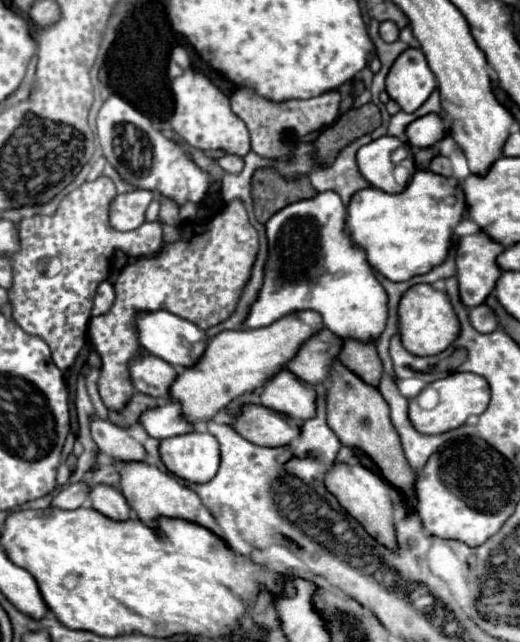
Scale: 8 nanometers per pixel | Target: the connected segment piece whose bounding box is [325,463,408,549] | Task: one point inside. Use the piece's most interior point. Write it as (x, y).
(366, 495)

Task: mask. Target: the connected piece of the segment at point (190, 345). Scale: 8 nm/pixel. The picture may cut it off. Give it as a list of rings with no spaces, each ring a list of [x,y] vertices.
[[[147,311],[139,313],[135,317],[135,331],[137,331],[137,341],[139,347],[145,349],[147,353],[161,357],[163,361],[175,365],[175,367],[189,367],[195,363],[197,357],[201,357],[205,345],[207,345],[207,335],[203,329],[199,329],[195,323],[177,317],[169,311]]]

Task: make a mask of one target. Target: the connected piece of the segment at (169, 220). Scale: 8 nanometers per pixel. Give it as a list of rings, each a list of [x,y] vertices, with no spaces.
[[[159,195],[159,203],[161,203],[161,219],[167,225],[179,225],[179,207],[177,207],[177,203],[173,203],[173,199],[165,199],[163,195]]]

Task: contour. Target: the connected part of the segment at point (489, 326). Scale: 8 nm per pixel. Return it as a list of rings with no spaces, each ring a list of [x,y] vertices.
[[[479,305],[479,307],[473,307],[469,311],[469,321],[471,325],[479,331],[479,333],[491,333],[497,329],[497,317],[495,313],[487,307],[487,305]]]

